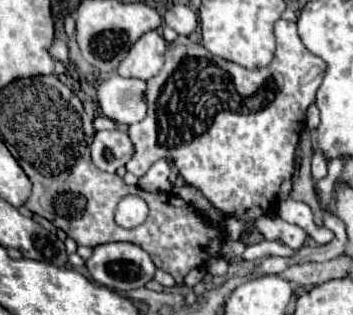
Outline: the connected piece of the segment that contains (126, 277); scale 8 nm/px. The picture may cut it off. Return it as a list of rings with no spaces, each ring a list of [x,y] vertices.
[[[104,243],[94,247],[86,267],[96,283],[114,291],[144,287],[156,271],[150,255],[132,243]]]

